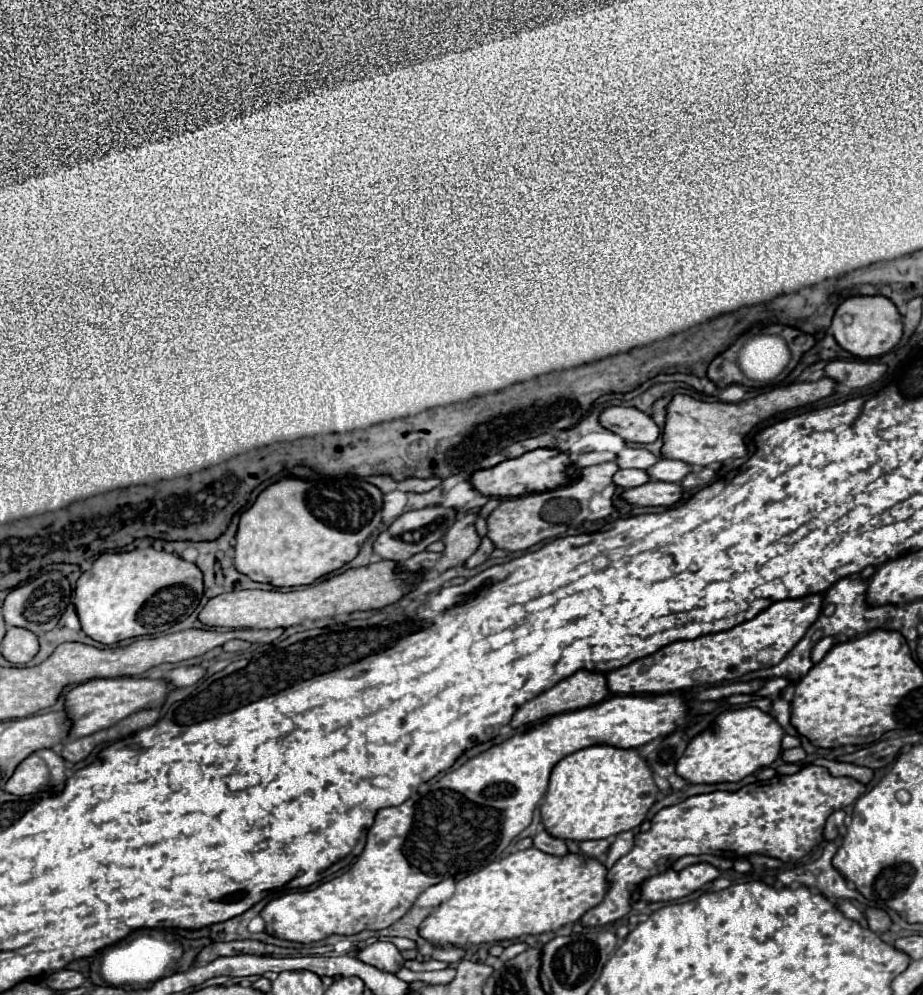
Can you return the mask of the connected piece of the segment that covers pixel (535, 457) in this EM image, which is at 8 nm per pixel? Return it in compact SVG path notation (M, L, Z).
M538 448L538 450L526 452L518 458L504 460L492 468L474 472L470 476L470 484L474 490L478 490L482 496L488 496L488 498L516 498L516 496L524 496L524 494L532 494L532 492L554 490L554 488L566 484L568 482L568 476L566 476L568 466L570 466L570 458L566 452L560 452L554 448Z

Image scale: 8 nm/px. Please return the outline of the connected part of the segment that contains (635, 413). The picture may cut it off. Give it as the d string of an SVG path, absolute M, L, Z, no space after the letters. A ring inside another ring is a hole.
M608 406L598 416L598 422L606 430L622 436L626 442L654 442L660 436L660 428L654 420L636 408Z

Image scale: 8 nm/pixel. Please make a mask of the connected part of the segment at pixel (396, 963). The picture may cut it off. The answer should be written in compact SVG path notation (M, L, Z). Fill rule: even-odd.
M382 940L358 950L356 958L370 966L376 966L378 970L384 970L384 972L396 972L398 968L404 966L404 958L402 958L400 950L392 942L382 942Z

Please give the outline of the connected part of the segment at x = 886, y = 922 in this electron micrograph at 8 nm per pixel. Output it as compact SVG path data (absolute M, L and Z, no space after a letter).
M868 906L868 908L864 908L864 916L868 920L870 930L874 930L874 932L886 932L892 926L890 916L884 910L880 910L880 908L870 908Z

